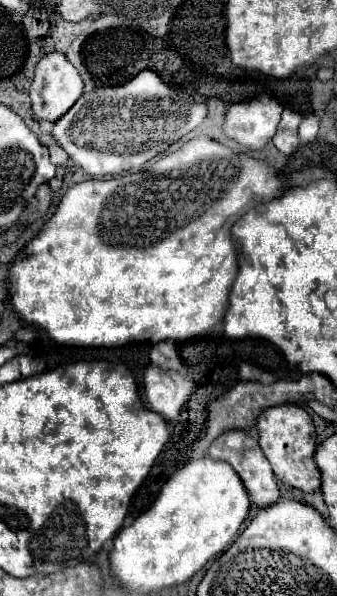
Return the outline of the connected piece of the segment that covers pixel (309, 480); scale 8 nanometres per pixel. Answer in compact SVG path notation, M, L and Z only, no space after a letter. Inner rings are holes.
M283 404L267 410L257 422L259 446L265 458L271 462L273 472L283 484L299 488L303 492L315 492L321 488L321 472L313 460L315 456L315 426L309 414L297 404Z

